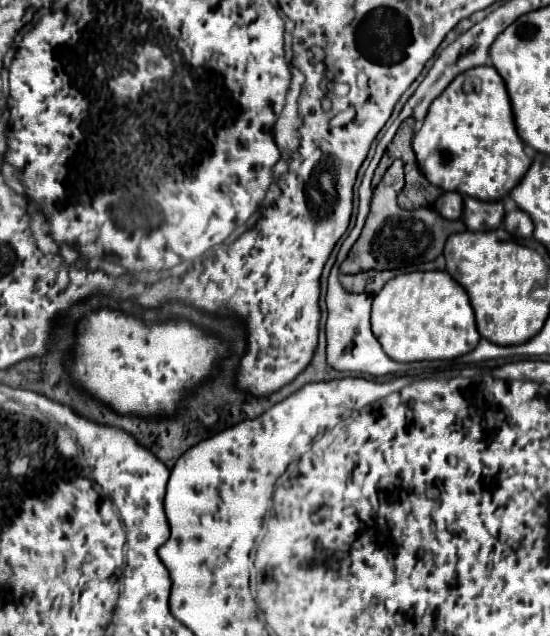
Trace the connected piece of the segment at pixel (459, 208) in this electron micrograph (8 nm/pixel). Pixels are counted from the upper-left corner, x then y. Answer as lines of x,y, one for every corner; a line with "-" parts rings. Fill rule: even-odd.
447,192
437,200
433,210
445,220
459,220
463,216
463,196
457,192

